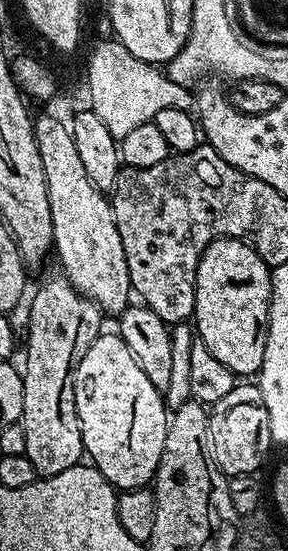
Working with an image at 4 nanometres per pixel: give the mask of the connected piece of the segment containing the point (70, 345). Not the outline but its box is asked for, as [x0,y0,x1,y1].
[20,279,102,476]

